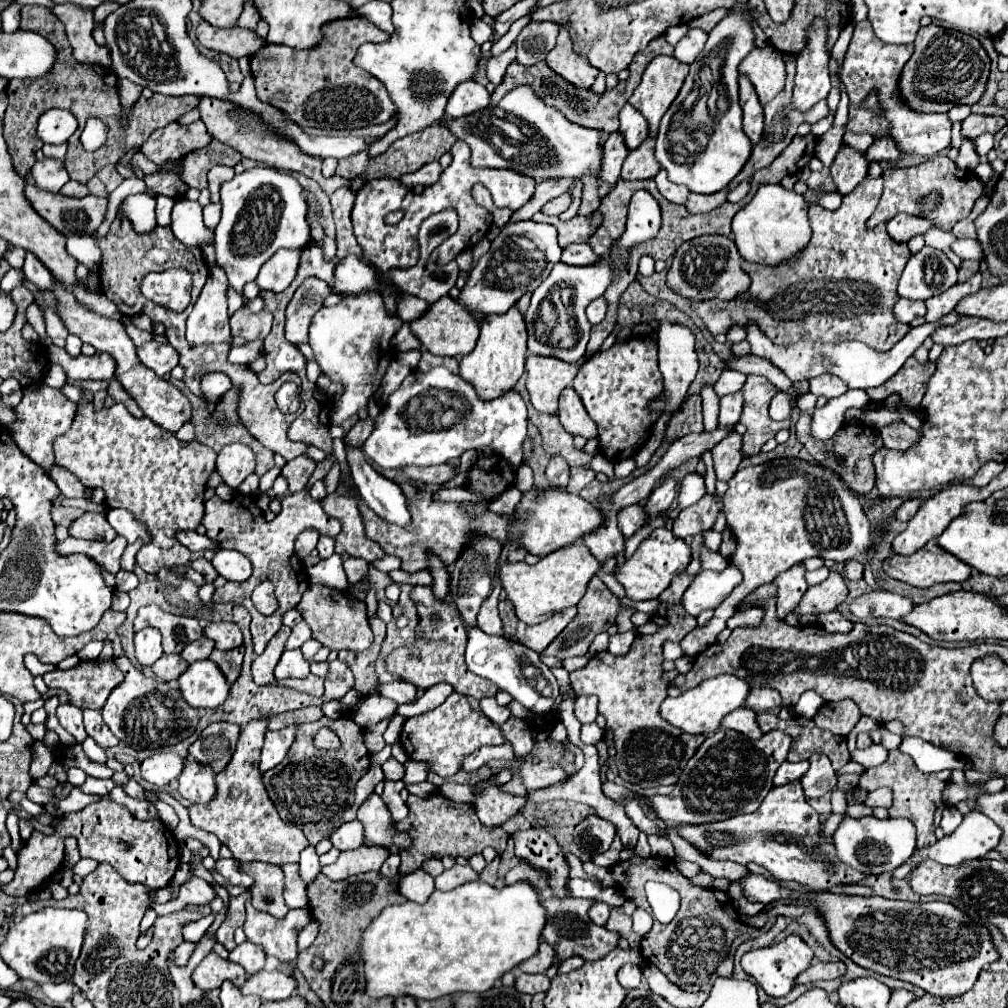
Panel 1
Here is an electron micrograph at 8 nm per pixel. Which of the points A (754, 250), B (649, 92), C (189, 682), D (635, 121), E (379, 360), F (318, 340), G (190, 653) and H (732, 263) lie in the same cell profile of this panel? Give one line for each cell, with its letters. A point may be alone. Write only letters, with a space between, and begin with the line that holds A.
A
B
C
D
E F
G
H

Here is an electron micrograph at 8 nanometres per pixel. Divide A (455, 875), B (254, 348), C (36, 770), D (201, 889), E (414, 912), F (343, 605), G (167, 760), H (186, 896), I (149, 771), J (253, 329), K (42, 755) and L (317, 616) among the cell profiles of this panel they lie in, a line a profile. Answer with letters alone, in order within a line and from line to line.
A
B
C K
D H
E
F L
G I
J

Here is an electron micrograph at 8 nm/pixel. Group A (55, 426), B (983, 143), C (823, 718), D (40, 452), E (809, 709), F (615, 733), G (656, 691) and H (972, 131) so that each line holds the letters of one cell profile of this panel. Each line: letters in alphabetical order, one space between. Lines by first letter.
A D
B
C
E
F G
H

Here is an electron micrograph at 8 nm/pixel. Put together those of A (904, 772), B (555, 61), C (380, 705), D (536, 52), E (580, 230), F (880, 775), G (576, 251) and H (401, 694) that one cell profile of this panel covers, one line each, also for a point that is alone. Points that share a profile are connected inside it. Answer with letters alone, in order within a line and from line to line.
A F
B
C
D
E
G
H

